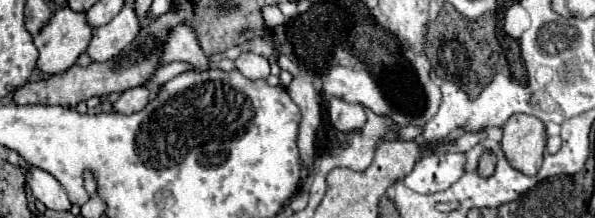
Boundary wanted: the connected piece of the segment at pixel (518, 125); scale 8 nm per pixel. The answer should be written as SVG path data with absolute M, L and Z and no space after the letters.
M513 115L503 125L503 153L511 167L533 177L539 171L545 151L545 125L533 115Z

